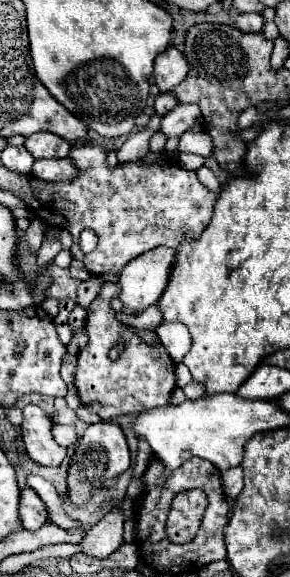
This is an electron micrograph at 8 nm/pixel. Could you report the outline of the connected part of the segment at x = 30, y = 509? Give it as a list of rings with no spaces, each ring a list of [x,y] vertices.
[[[25,486],[21,488],[21,498],[19,498],[19,520],[25,530],[37,530],[47,522],[47,508],[39,494]]]

